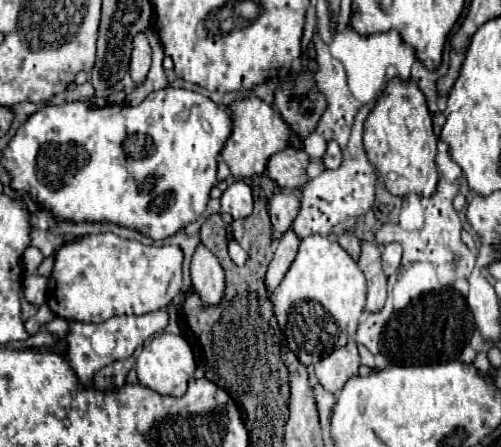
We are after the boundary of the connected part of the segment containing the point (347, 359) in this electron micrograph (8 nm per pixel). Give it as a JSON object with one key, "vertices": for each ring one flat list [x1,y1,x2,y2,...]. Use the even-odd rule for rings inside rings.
{"vertices":[[350,339,346,347,336,349,328,357,320,359,314,365,314,373,320,381,320,385,326,391,336,395,346,385,346,381,358,373,358,367,360,367,358,349,356,349,354,339]]}

